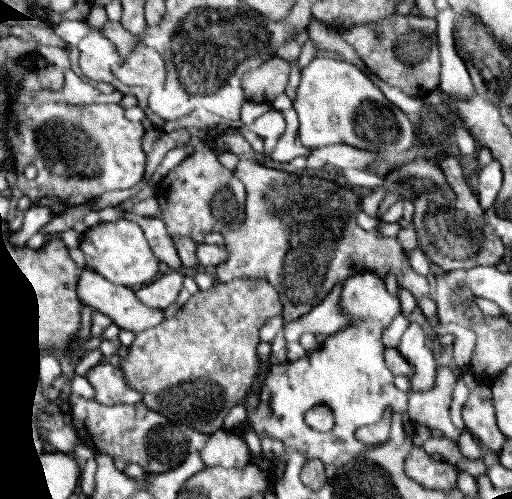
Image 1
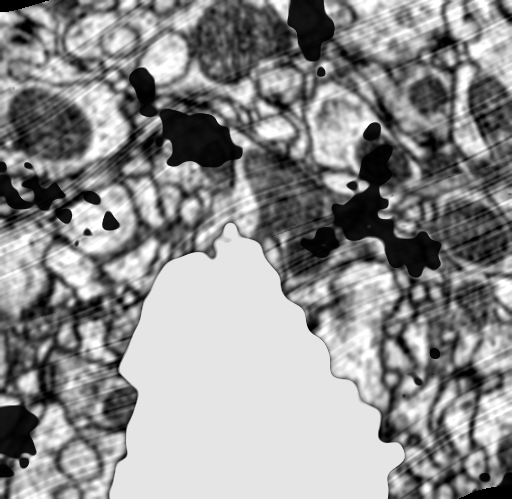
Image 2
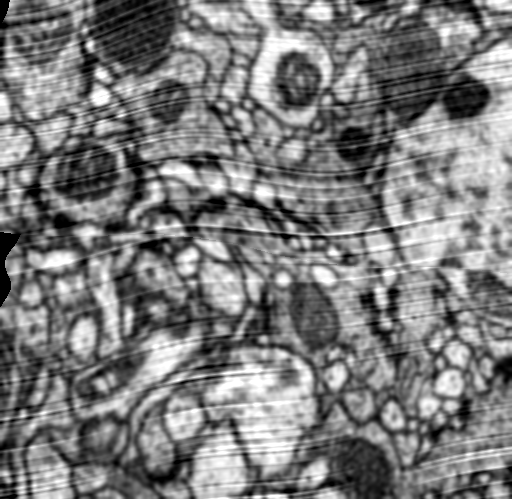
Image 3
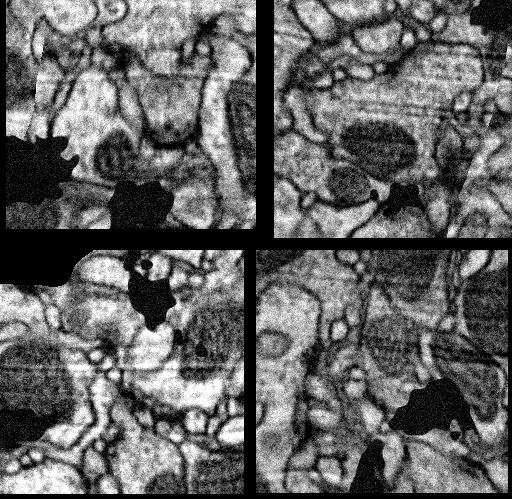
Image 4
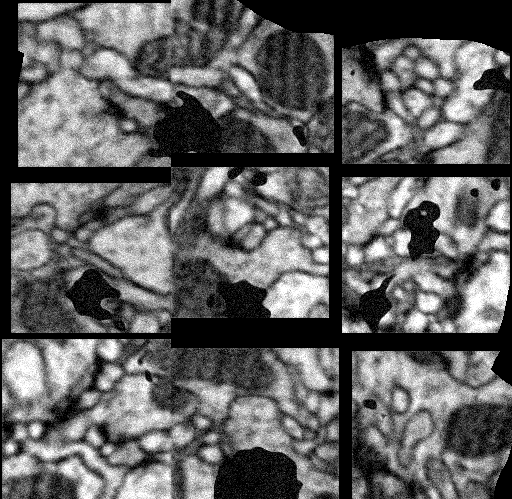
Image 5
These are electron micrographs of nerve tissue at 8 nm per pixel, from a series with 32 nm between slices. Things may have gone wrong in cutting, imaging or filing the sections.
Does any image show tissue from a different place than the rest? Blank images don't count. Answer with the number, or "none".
3

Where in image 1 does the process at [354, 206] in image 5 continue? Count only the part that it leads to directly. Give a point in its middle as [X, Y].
[499, 343]

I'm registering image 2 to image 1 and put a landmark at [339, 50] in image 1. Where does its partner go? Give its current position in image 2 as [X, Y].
[354, 80]

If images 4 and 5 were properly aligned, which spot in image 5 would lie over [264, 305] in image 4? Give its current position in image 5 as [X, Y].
[293, 355]

